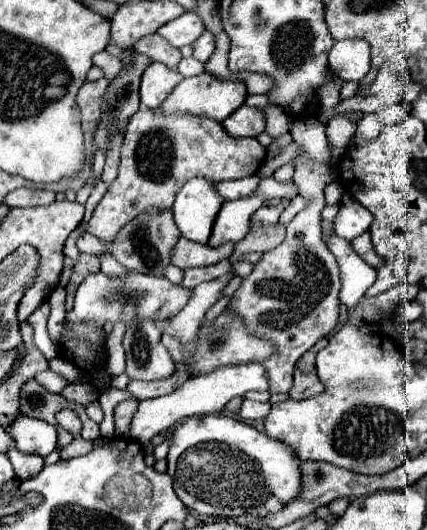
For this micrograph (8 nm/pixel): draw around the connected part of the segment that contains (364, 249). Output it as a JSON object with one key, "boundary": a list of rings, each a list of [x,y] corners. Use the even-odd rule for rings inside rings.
{"boundary":[[[368,232],[364,236],[358,236],[356,240],[352,240],[352,248],[358,256],[362,256],[374,268],[380,268],[384,264],[384,260],[374,252],[374,246],[372,246],[372,240],[370,240]]]}

